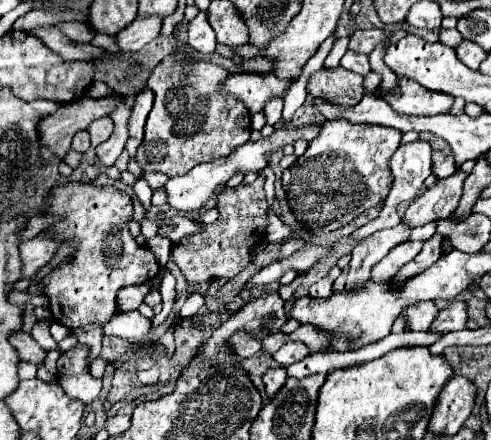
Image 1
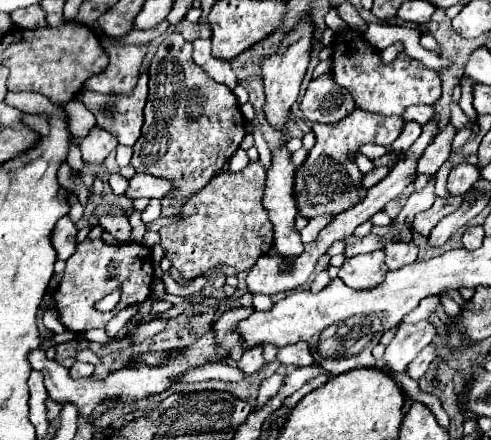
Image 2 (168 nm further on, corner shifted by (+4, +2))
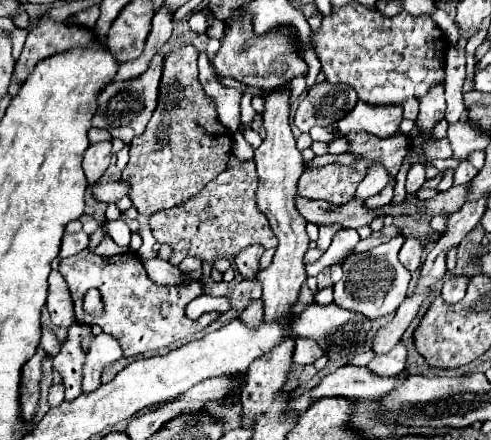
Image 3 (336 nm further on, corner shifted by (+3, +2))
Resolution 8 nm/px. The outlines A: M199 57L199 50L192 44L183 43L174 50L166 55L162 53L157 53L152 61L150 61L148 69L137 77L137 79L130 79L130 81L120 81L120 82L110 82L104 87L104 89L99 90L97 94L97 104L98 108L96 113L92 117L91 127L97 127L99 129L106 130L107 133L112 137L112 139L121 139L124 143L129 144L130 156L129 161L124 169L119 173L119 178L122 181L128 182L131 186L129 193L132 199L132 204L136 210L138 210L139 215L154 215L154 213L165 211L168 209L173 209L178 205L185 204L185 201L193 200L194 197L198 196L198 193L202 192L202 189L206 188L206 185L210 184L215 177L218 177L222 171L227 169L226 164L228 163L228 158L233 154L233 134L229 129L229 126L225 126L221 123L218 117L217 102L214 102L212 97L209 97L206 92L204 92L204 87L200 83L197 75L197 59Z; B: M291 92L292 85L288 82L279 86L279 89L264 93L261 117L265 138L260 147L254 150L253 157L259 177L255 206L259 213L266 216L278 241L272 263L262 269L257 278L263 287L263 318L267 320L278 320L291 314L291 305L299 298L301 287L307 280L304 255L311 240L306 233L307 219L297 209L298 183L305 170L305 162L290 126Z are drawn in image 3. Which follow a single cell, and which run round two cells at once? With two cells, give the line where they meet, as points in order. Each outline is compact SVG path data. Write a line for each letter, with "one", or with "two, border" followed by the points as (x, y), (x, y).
A: two, border (165, 55), (162, 58), (157, 99), (153, 111), (142, 132), (128, 143)
B: one

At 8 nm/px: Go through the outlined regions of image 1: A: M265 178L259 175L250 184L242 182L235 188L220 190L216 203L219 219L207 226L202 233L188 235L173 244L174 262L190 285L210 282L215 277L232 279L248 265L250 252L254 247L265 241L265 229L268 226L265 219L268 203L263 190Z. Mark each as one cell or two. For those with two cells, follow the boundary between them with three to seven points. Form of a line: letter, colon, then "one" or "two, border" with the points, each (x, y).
A: one

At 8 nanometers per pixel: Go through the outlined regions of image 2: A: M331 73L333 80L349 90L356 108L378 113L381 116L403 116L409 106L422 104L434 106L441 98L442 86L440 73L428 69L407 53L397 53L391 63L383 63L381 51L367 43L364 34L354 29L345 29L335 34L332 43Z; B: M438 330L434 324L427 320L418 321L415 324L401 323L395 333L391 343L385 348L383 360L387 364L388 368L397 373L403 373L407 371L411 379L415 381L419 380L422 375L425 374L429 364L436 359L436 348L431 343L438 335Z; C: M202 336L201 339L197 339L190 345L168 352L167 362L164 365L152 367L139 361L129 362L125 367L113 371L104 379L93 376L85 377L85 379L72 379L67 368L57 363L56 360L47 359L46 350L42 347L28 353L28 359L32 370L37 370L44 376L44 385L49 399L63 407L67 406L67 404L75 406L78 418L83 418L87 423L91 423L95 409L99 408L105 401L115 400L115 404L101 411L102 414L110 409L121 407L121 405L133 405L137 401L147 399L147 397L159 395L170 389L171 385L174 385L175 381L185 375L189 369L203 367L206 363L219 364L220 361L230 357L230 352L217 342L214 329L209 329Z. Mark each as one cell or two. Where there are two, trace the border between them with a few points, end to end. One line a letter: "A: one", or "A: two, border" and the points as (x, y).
A: one
B: two, border (430, 344), (409, 363), (406, 369)
C: one

